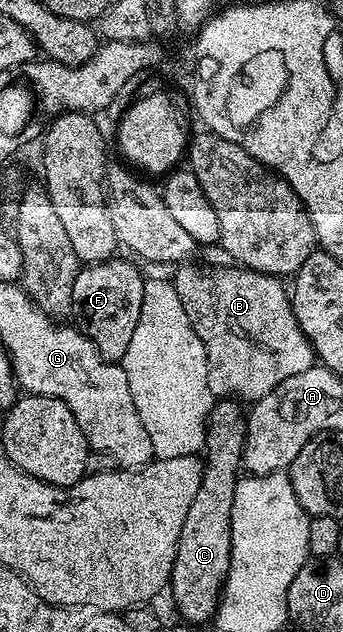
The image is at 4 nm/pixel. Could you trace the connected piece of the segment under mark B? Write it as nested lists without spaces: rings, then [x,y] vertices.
[[[181,264],[171,275],[175,292],[183,300],[183,312],[195,328],[199,340],[203,340],[207,352],[207,388],[211,388],[214,399],[236,398],[245,404],[252,404],[267,392],[271,392],[283,380],[298,372],[307,372],[315,365],[313,345],[299,328],[290,291],[280,277],[260,274],[258,270],[246,270],[236,264],[217,266],[214,270],[200,270],[194,264]]]

